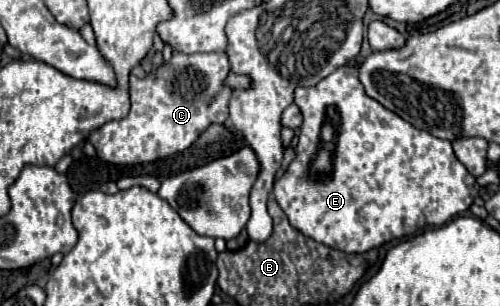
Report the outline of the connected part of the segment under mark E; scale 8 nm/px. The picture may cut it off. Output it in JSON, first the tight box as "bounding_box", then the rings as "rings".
{"bounding_box":[273,65,479,253],"rings":[[[355,65],[335,69],[313,87],[295,89],[295,105],[303,115],[299,143],[295,147],[295,159],[283,177],[275,181],[273,195],[295,229],[327,247],[345,253],[365,253],[389,241],[409,237],[419,229],[441,227],[465,213],[479,193],[475,177],[455,157],[451,141],[415,129],[371,99],[359,81],[359,69]]]}

